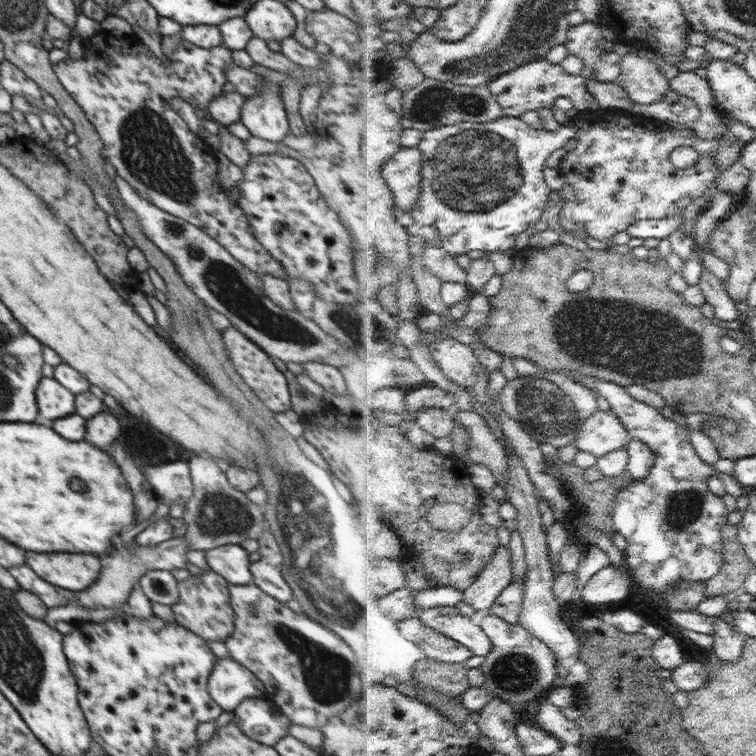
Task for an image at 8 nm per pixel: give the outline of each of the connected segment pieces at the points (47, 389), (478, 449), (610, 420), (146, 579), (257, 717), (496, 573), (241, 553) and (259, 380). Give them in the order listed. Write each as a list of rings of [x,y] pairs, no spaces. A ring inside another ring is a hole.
[[[42,377],[36,390],[38,410],[42,418],[56,420],[74,414],[74,394],[62,388],[54,378]]]
[[[454,410],[457,415],[457,424],[463,424],[471,431],[470,457],[467,459],[469,467],[478,464],[488,466],[494,472],[497,482],[502,485],[509,494],[510,468],[509,453],[505,444],[498,440],[494,430],[490,428],[488,420],[478,412],[468,410]]]
[[[615,411],[598,413],[579,429],[575,444],[578,450],[594,453],[598,458],[620,449],[627,449],[632,434]]]
[[[151,570],[141,576],[138,583],[152,603],[172,606],[178,602],[177,581],[169,570]]]
[[[250,697],[242,701],[234,710],[234,724],[252,740],[274,746],[289,734],[289,729],[263,697]]]
[[[504,545],[494,555],[480,578],[465,590],[465,602],[477,610],[486,610],[500,598],[500,595],[514,580],[513,552],[510,545]]]
[[[225,544],[214,547],[205,551],[205,559],[209,568],[229,583],[244,586],[253,582],[249,569],[249,553],[241,545]]]
[[[230,327],[223,330],[222,342],[224,348],[230,356],[230,362],[234,364],[234,370],[240,374],[250,390],[262,400],[264,405],[275,413],[284,412],[291,409],[291,395],[289,394],[287,378],[276,368],[270,356],[263,352],[254,342],[251,342],[241,331]]]

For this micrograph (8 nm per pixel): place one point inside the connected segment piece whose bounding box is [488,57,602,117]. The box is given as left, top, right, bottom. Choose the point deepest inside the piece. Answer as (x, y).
(538, 84)

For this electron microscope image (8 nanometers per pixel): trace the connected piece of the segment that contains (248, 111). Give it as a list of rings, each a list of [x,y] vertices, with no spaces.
[[[262,79],[265,89],[246,98],[241,110],[241,122],[250,134],[279,143],[290,134],[280,85],[271,79]]]

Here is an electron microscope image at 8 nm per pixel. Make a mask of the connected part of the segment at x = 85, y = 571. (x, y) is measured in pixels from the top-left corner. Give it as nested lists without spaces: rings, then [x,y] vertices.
[[[26,554],[26,564],[46,582],[68,590],[88,588],[96,576],[100,562],[92,554]]]

